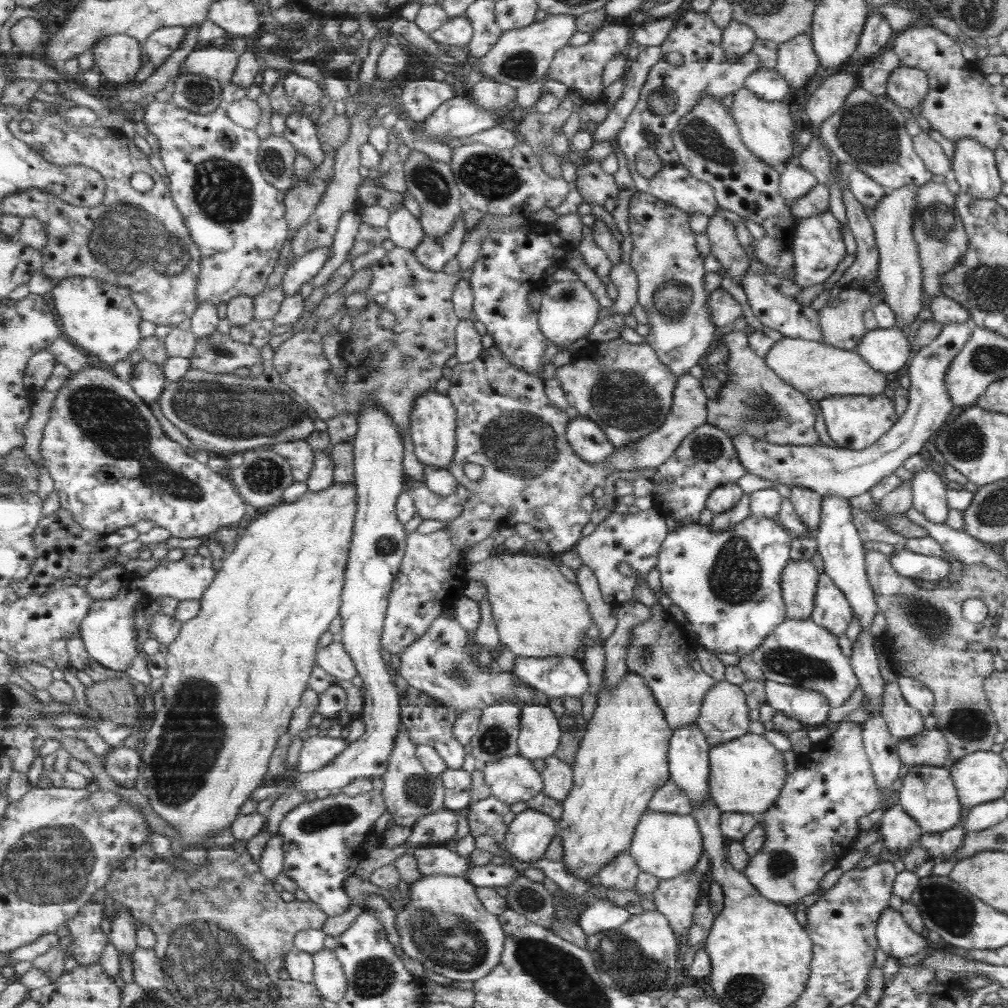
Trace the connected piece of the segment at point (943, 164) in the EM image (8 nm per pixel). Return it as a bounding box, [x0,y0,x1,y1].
[912,131,951,176]

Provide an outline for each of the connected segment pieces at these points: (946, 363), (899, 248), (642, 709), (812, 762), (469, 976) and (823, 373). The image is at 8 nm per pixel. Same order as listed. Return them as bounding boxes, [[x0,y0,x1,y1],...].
[[731,320,976,501],[871,186,927,333],[560,670,675,880],[744,718,880,907],[397,876,507,982],[764,336,890,401]]

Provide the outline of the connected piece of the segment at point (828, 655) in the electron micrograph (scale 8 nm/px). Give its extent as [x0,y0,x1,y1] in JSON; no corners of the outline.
[750,617,859,708]

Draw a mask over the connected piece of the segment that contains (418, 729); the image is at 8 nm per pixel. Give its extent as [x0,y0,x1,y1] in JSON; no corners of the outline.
[401,685,469,770]

